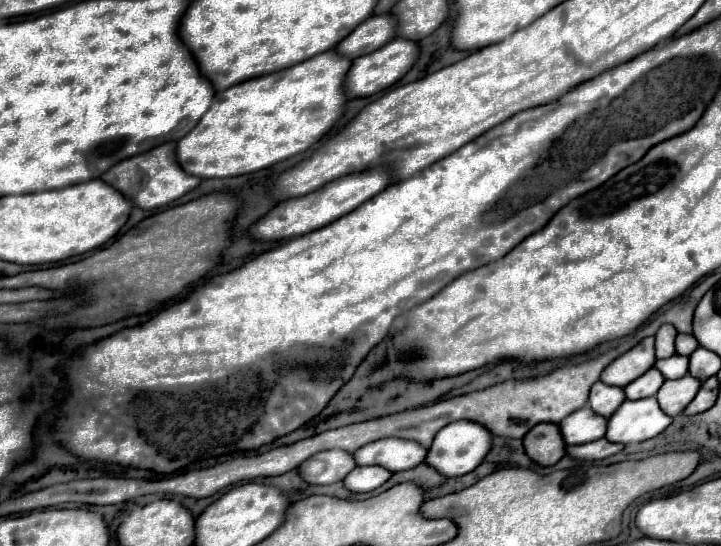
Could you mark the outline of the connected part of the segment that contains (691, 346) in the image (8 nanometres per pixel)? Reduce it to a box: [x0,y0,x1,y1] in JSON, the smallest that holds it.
[676,334,698,356]

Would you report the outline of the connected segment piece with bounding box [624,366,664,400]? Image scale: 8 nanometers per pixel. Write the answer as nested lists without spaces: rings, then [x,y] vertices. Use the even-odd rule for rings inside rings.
[[[650,368],[646,374],[642,374],[640,378],[636,378],[634,382],[630,382],[624,392],[626,392],[626,398],[628,400],[640,400],[640,398],[648,398],[648,396],[654,396],[658,392],[658,388],[662,386],[664,382],[664,376],[660,374],[658,368]]]

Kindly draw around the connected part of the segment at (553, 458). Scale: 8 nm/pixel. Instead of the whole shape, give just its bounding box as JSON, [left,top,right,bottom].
[524,422,566,466]

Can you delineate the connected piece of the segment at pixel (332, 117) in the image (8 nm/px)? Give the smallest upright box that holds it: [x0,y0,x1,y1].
[176,50,350,178]

